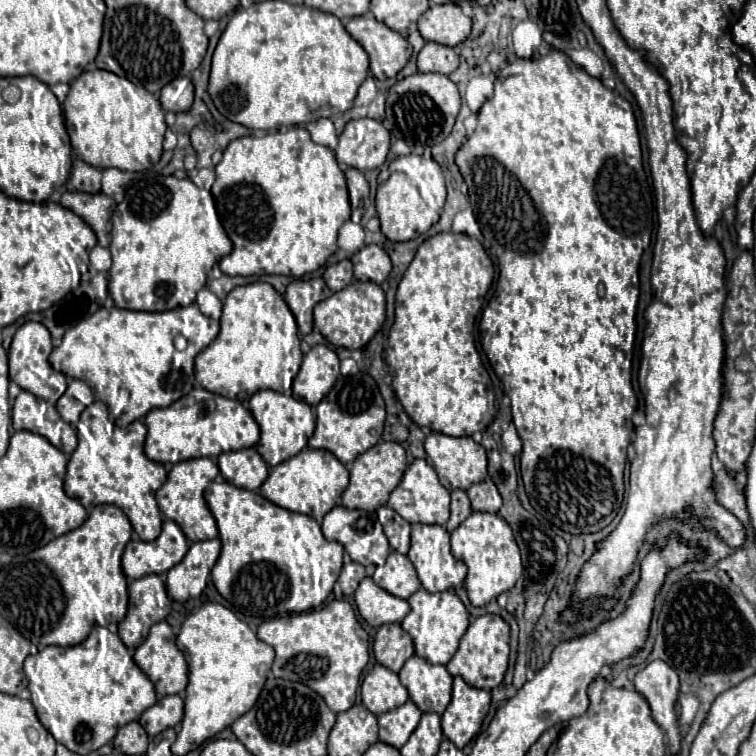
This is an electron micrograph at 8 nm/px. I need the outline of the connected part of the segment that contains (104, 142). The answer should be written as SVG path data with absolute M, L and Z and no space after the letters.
M107 70L83 72L71 82L69 94L63 102L63 116L75 154L95 168L119 168L125 172L139 172L151 168L161 158L163 134L167 130L165 112L151 92L147 92L143 86L131 84L127 78L119 78L117 74Z

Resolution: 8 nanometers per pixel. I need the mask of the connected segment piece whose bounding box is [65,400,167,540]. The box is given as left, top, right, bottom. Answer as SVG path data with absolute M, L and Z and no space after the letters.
M97 400L87 406L77 422L79 444L67 464L65 494L79 500L85 510L91 510L99 504L119 506L127 514L141 540L155 540L161 530L161 512L155 502L155 492L167 480L167 470L163 464L145 456L145 436L147 428L143 422L137 420L127 428L117 428L113 422L109 422L107 406L103 402Z

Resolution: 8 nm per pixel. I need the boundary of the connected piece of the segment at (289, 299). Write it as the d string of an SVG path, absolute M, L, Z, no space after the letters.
M293 280L287 286L285 302L295 316L301 336L305 336L313 330L313 308L319 300L321 300L321 294L315 292L311 282L307 282L307 280Z

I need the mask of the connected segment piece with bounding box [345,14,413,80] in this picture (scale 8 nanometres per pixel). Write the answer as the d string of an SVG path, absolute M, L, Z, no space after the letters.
M371 14L351 18L345 30L357 40L369 56L369 68L377 80L397 76L411 58L411 44L395 30L377 22Z

